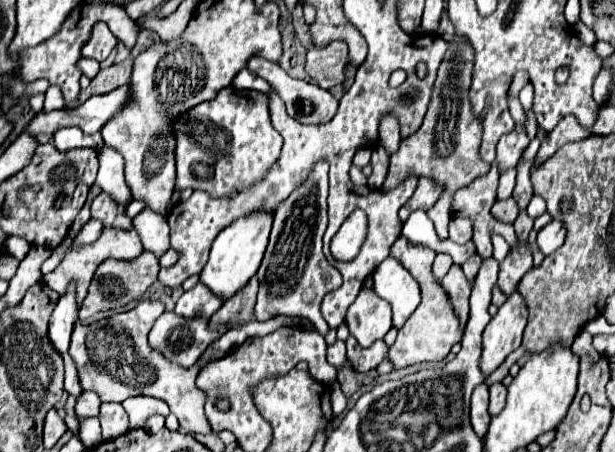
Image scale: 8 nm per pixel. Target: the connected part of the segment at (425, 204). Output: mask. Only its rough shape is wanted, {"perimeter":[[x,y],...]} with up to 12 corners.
{"perimeter":[[420,179],[414,197],[400,209],[406,221],[416,209],[428,209],[444,189],[432,179]]}

